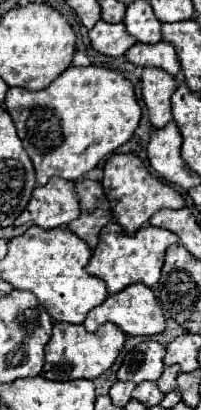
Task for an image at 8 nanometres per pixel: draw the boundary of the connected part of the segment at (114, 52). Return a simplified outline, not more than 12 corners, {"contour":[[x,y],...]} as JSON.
{"contour":[[99,20],[89,32],[93,48],[123,56],[135,44],[123,22]]}

